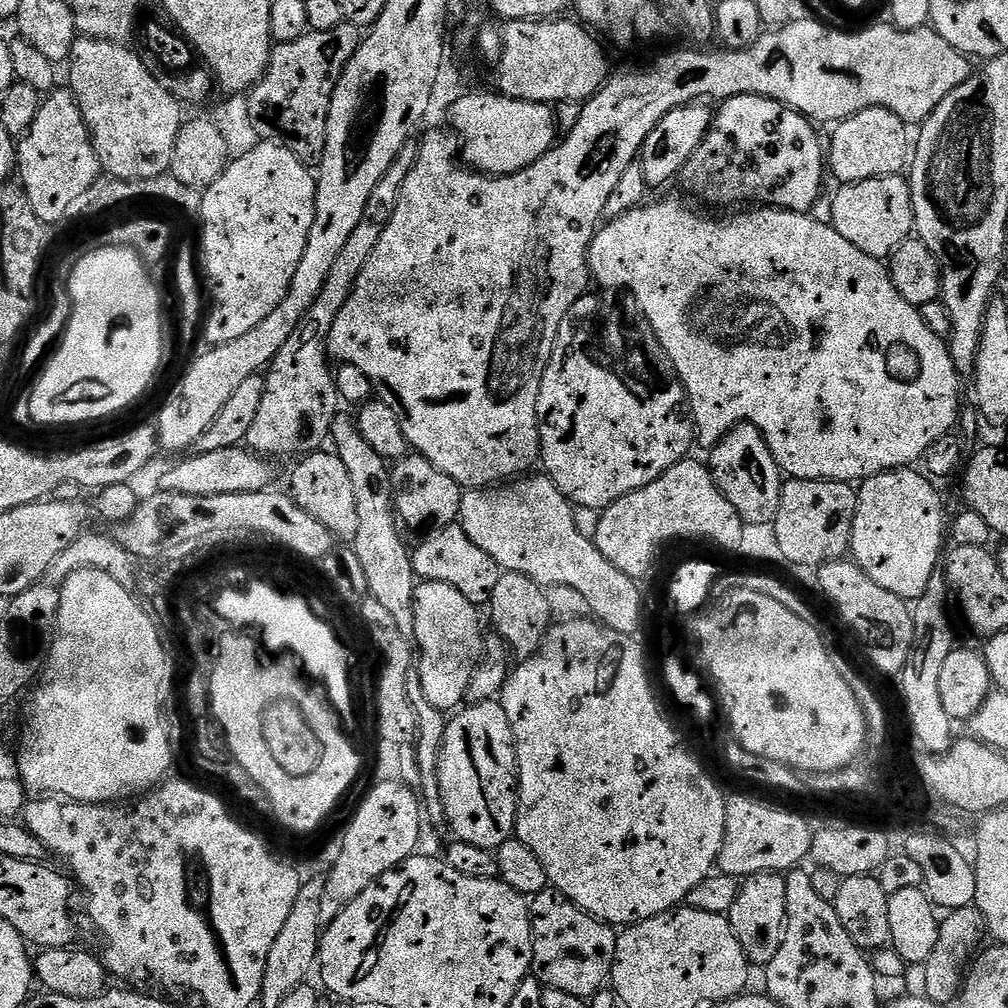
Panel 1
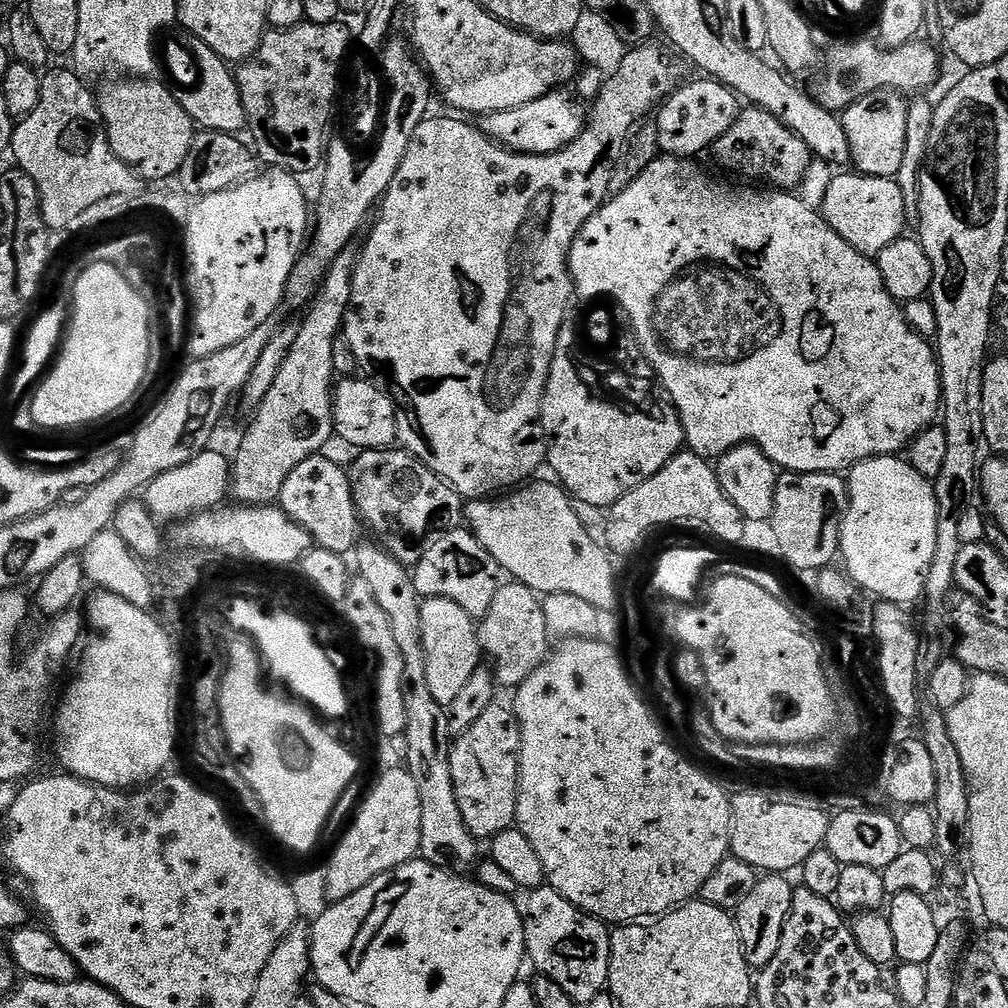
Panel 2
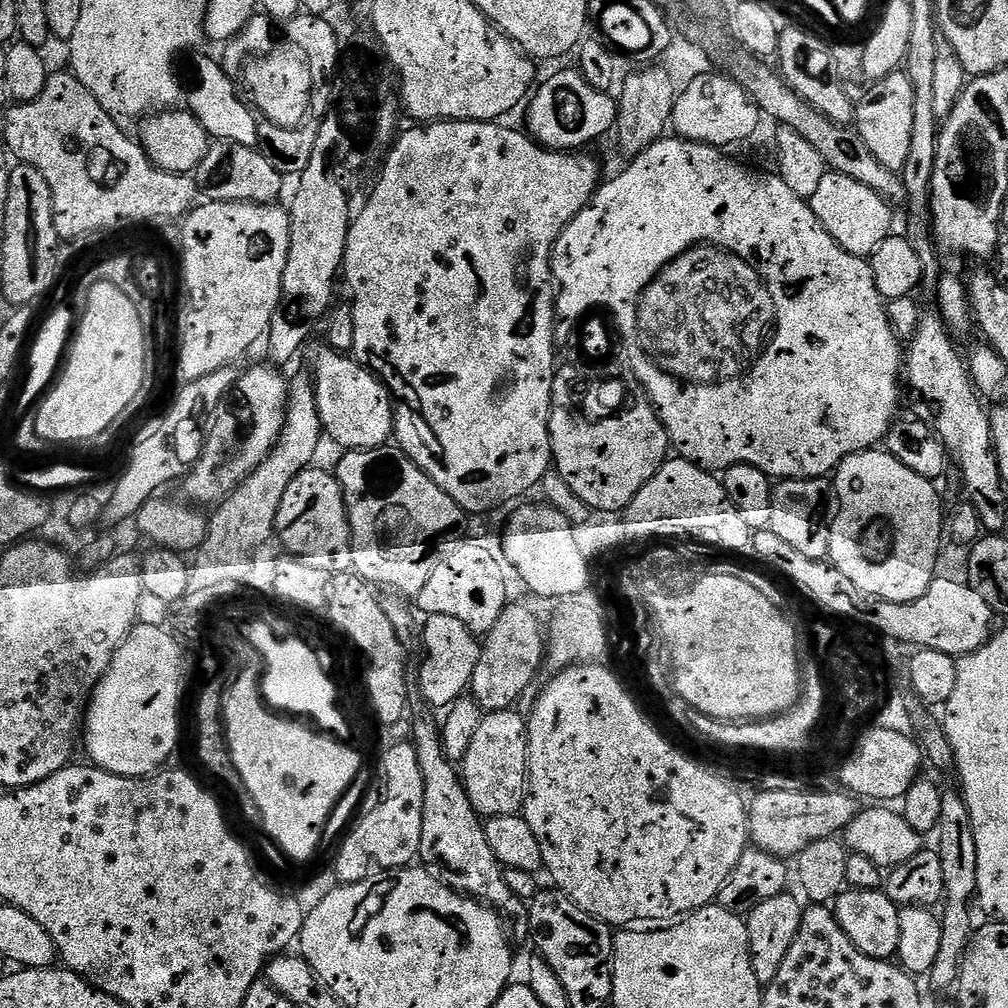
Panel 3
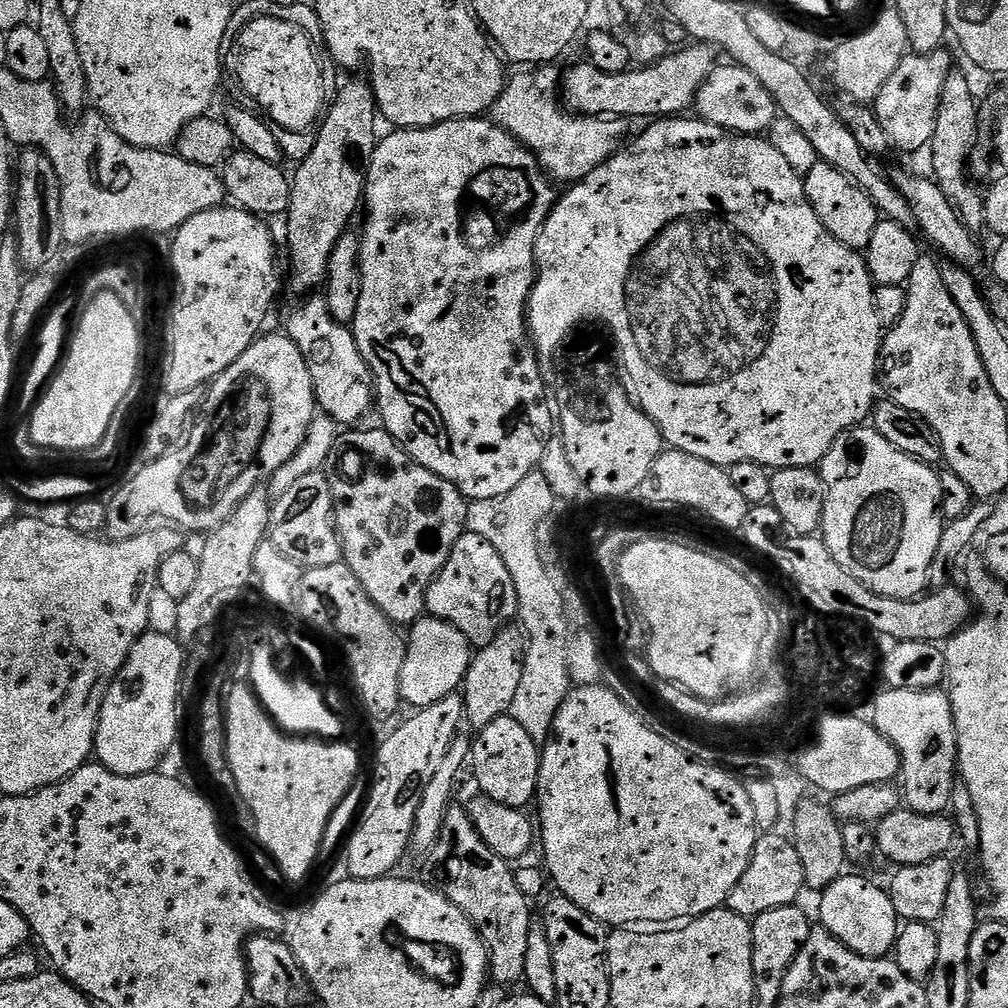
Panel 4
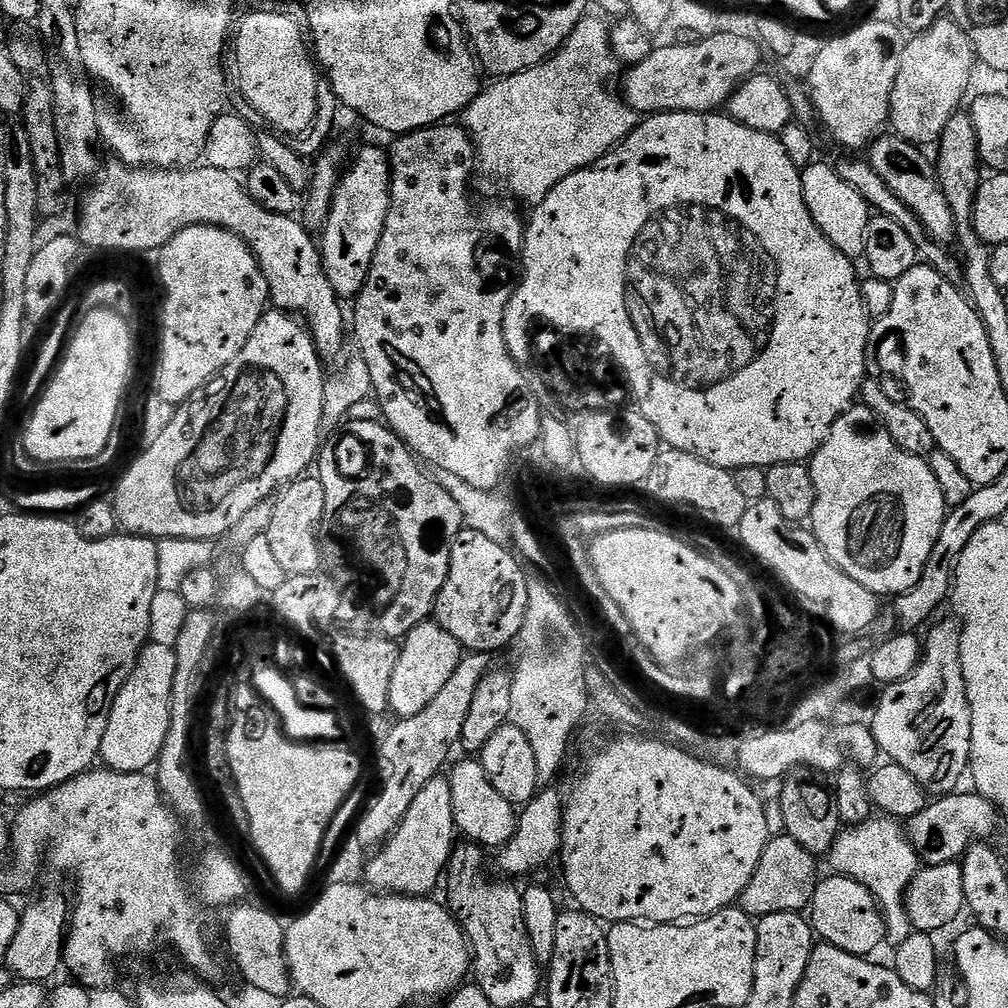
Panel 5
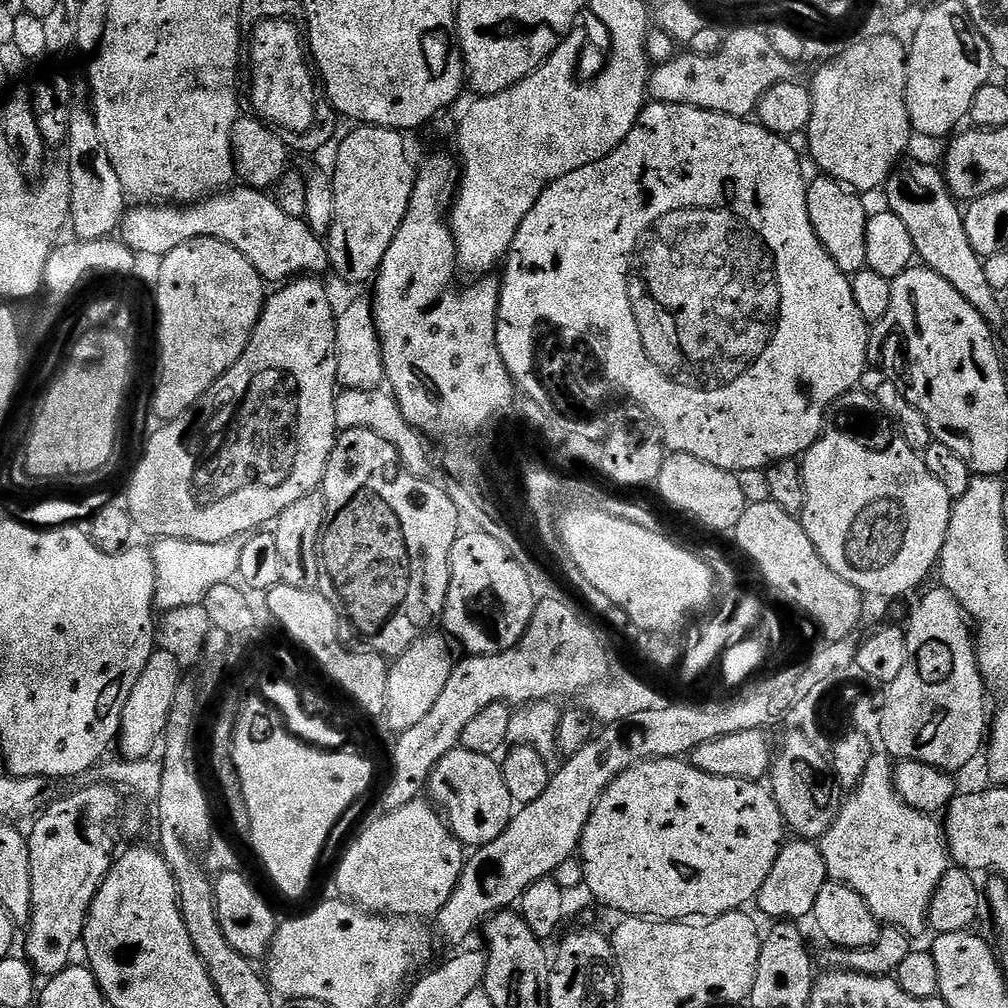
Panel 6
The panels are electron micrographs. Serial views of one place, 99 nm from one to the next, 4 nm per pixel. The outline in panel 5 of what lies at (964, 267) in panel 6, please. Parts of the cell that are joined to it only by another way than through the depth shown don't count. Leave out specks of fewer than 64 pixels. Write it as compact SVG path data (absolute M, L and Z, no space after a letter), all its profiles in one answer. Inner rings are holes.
M884 134L872 141L866 159L878 178L882 178L889 190L920 219L928 236L936 243L948 246L956 239L956 219L954 214L950 214L950 206L940 189L935 163L920 152L923 151L909 140L902 140L895 134Z

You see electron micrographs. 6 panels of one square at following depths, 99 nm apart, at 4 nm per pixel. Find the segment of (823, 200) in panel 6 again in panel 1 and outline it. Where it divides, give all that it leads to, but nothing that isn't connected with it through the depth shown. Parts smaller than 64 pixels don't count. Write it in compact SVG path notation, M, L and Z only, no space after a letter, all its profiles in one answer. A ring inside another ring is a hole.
M903 175L883 176L857 184L840 184L832 196L832 227L858 250L877 258L891 257L892 251L913 235L916 227L912 186Z

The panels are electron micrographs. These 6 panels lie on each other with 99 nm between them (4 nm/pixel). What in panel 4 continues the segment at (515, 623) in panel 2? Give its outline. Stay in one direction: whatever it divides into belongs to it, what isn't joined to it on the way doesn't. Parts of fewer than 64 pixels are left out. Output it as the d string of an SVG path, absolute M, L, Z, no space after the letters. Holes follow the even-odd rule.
M512 626L499 632L489 644L483 645L473 655L472 664L462 685L464 714L467 723L473 724L473 729L479 730L490 726L490 722L511 713L514 694L518 694L518 685L522 682L525 659L525 637Z

